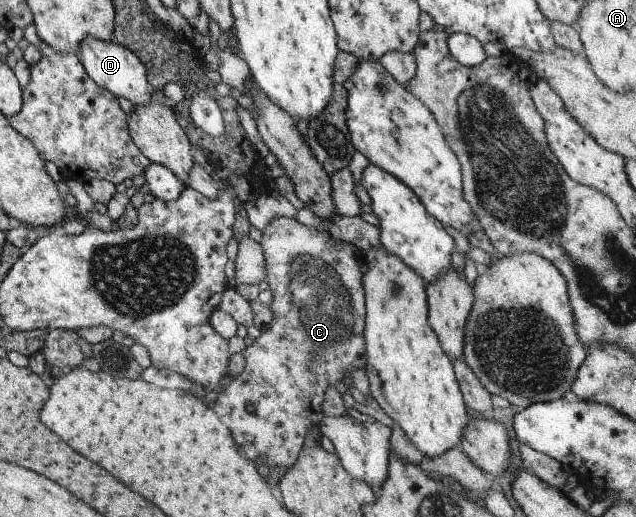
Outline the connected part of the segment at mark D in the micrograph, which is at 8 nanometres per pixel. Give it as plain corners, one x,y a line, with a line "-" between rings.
85,37
84,41
79,43
77,56
85,74
97,86
108,90
115,98
125,98
133,106
139,106
146,105
151,96
156,95
148,84
146,69
138,56
121,44
114,43
112,40
104,41
95,37

